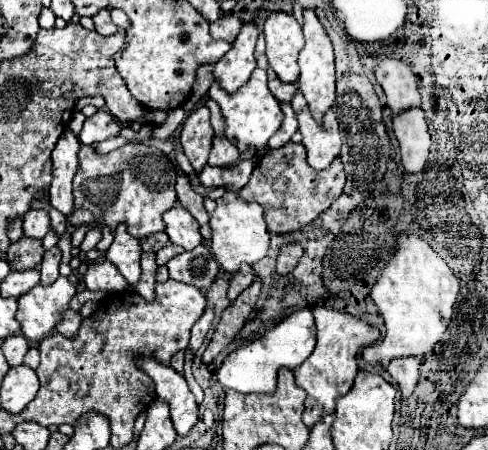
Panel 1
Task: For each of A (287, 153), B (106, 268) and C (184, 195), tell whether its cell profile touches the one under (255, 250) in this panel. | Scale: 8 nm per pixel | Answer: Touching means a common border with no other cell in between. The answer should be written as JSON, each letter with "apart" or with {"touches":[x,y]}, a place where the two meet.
{"A":{"touches":[259,204]},"B":"apart","C":{"touches":[210,229]}}

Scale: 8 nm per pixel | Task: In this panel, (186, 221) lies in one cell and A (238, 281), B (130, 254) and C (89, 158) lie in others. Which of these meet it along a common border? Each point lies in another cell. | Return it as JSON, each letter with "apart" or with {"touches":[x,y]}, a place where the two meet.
{"A":"apart","B":"apart","C":{"touches":[163,219]}}

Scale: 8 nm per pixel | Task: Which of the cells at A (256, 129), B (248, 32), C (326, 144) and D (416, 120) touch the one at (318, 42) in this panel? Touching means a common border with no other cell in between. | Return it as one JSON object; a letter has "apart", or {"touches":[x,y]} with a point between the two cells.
{"A":"apart","B":"apart","C":{"touches":[313,117]},"D":"apart"}

